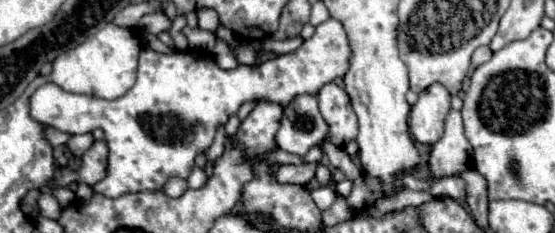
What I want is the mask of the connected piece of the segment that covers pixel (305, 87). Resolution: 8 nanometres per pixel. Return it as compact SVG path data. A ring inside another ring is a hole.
M328 18L326 22L318 24L314 36L308 38L308 40L304 40L304 44L302 44L296 52L270 58L270 60L262 62L260 66L252 66L252 68L240 64L240 66L234 68L234 70L222 70L222 68L218 68L218 64L214 62L214 58L212 58L208 52L174 52L174 54L168 56L168 54L158 54L158 52L154 52L154 50L150 50L150 48L142 48L140 60L138 60L138 80L136 80L136 84L134 84L124 96L120 96L120 98L116 98L116 100L104 100L104 98L96 98L96 96L86 96L86 94L72 94L72 92L66 92L66 90L62 90L60 86L56 86L56 84L52 84L52 82L48 82L48 84L40 86L40 88L32 94L32 98L30 98L30 118L36 120L36 122L40 122L40 124L44 124L44 126L52 126L52 128L58 128L58 130L68 132L68 134L84 134L84 132L92 132L92 130L96 130L96 128L102 128L104 134L106 134L108 148L110 148L110 154L108 154L108 168L106 168L106 178L102 178L100 182L96 182L96 184L92 186L92 190L98 192L98 194L104 194L104 196L108 196L108 198L118 198L118 196L122 196L122 194L126 194L126 192L160 190L160 188L164 186L164 182L166 182L170 176L188 178L190 170L194 168L194 156L196 156L198 152L206 152L206 150L208 150L208 146L210 146L212 140L214 140L216 126L218 126L218 124L226 124L226 120L228 120L232 114L238 112L238 108L242 106L242 102L246 102L246 100L256 100L256 102L258 102L258 100L270 100L270 102L278 102L280 106L284 106L284 104L288 104L288 102L290 102L294 96L298 96L298 94L312 94L312 96L316 96L318 90L320 90L326 82L332 82L334 78L342 78L342 76L344 76L344 72L348 70L348 58L350 58L350 48L348 48L346 32L344 32L342 24L340 24L338 20L334 20L334 18Z

